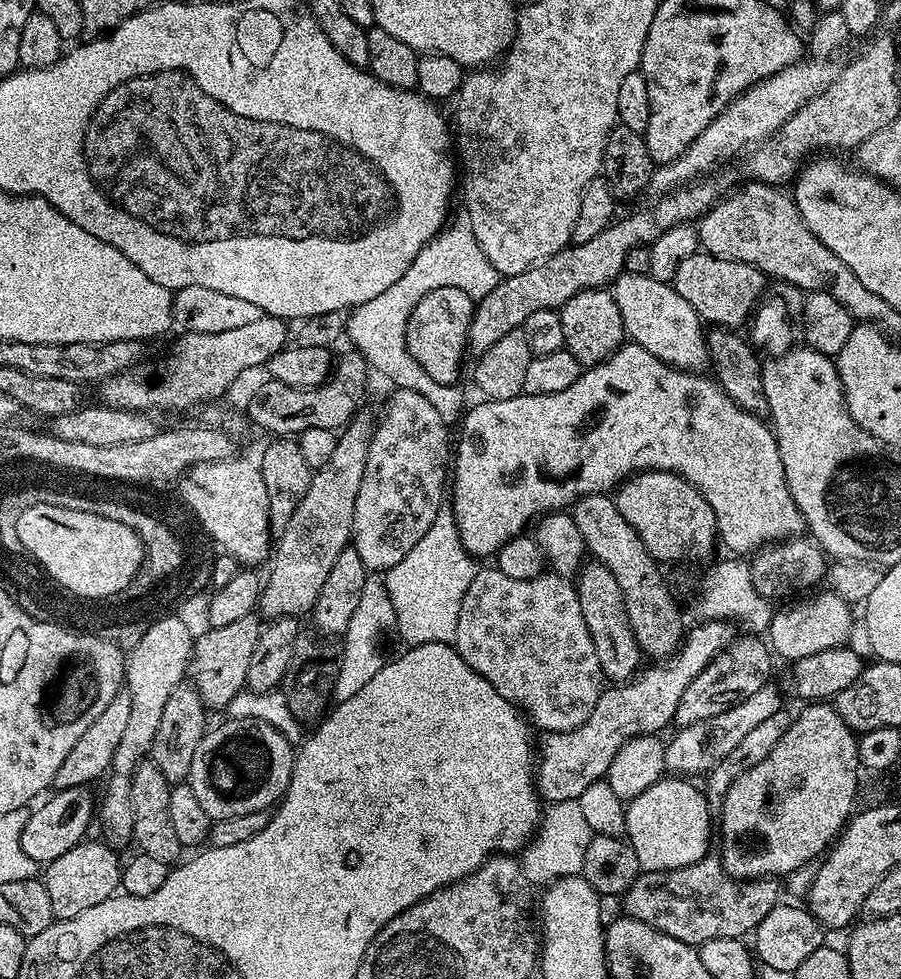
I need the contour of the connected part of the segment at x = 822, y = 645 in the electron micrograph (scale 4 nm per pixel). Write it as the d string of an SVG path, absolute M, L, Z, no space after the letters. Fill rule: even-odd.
M825 592L814 598L788 604L778 608L771 618L768 629L768 642L771 649L795 662L808 656L814 656L828 648L839 647L845 640L844 634L848 630L851 607L848 602L833 592Z

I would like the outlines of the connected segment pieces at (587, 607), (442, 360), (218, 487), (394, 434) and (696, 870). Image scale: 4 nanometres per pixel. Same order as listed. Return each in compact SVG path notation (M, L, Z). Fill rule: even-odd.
M604 563L592 564L590 568L583 569L579 577L580 584L578 580L578 585L575 587L582 606L582 618L586 618L586 626L590 630L594 650L598 650L598 662L602 666L605 677L612 682L631 681L641 671L642 653L627 618L623 590L618 586L618 579L614 578L614 574Z
M442 286L438 290L430 290L430 294L426 294L426 298L422 298L412 307L404 330L404 347L407 349L409 358L417 363L434 382L456 384L459 381L460 363L464 360L464 347L467 349L470 344L473 313L472 297L454 286Z
M233 458L222 462L206 462L191 469L179 481L181 501L195 505L202 528L205 528L223 551L244 566L256 566L269 559L274 544L274 529L259 463Z
M405 388L393 391L392 405L384 422L368 441L362 482L356 491L352 515L351 547L362 558L365 569L387 570L402 561L420 539L427 537L434 526L428 523L428 402L422 394Z
M715 855L703 856L685 868L671 868L668 872L641 871L624 889L625 917L642 922L663 936L678 938L693 946L718 938L744 938L755 933L756 928L774 910L781 899L775 879L735 882L722 871Z

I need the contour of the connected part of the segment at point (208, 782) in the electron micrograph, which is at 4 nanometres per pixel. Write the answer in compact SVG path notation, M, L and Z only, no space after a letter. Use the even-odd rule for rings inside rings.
M228 718L225 721L225 724L205 731L198 742L198 750L194 750L194 762L190 762L190 774L186 781L194 798L198 798L198 806L202 806L213 821L271 809L271 804L275 805L287 792L294 763L293 741L282 735L273 724L251 718Z

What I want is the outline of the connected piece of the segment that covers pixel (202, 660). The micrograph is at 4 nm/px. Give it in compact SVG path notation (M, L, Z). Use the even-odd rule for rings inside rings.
M250 615L238 622L230 622L230 626L210 628L195 637L191 663L200 664L200 678L194 682L194 687L205 705L212 707L213 704L214 707L224 710L235 696L241 695L246 670L250 664L250 654L254 654L256 649L258 632L257 629L252 629L256 620L255 615Z

